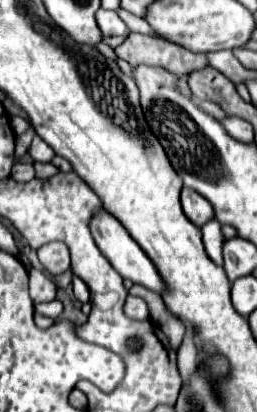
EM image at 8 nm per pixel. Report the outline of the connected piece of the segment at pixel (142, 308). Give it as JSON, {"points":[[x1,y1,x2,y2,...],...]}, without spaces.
{"points":[[127,298,125,300,125,314,129,318,135,318,135,320,147,320,149,308,147,308,143,298]]}

